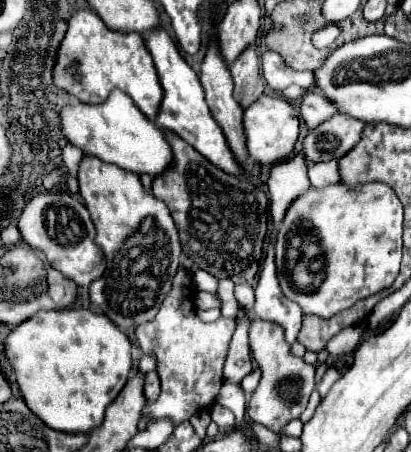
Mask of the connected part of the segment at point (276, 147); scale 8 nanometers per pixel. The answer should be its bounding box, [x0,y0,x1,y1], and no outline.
[243,94,299,164]

